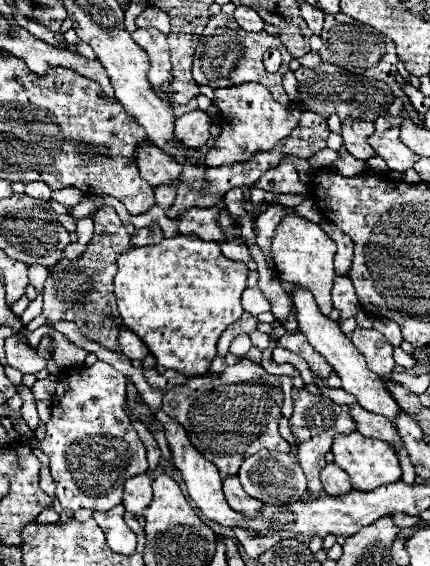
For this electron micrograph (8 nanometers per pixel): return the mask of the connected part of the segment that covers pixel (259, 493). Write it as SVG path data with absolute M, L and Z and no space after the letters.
M260 450L258 454L246 458L238 470L238 478L240 478L240 484L246 490L246 494L264 504L278 506L278 504L286 504L290 500L300 500L304 496L304 492L308 490L306 476L304 476L302 468L292 460L292 456L270 452L270 450Z

